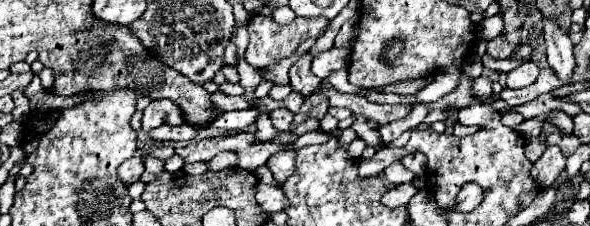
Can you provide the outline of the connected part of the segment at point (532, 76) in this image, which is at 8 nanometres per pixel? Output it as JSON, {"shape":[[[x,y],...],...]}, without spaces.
{"shape":[[[526,60],[518,68],[514,68],[512,72],[508,72],[506,86],[508,88],[526,88],[526,86],[530,86],[530,84],[536,82],[538,72],[540,72],[540,68],[532,60]]]}

